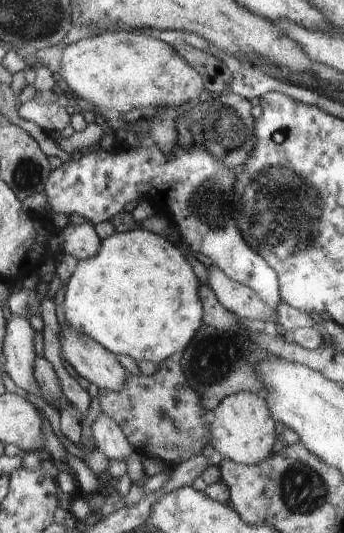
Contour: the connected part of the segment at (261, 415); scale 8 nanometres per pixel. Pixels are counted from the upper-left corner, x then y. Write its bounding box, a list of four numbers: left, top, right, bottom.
[209,391,275,466]

